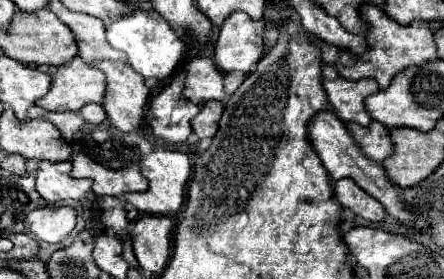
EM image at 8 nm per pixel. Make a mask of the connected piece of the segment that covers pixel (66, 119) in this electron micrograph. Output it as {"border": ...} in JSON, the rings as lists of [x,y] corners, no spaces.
{"border":[[[32,105],[32,107],[28,109],[28,117],[30,117],[30,119],[40,117],[40,119],[52,121],[66,141],[72,141],[74,131],[78,131],[78,129],[84,125],[84,119],[82,119],[80,115],[76,115],[76,113],[70,113],[70,111],[66,111],[66,113],[50,113],[50,111],[46,111],[46,109],[40,109],[38,105]]]}

